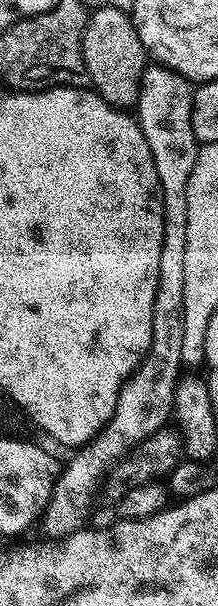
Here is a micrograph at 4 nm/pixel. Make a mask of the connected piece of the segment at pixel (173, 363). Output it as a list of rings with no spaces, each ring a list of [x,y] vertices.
[[[157,63],[147,64],[142,72],[142,86],[138,92],[136,120],[142,128],[144,139],[148,139],[148,147],[152,151],[152,159],[156,163],[156,175],[162,188],[162,206],[164,207],[164,243],[160,249],[160,271],[158,272],[158,287],[156,303],[152,309],[152,343],[141,364],[134,370],[133,376],[122,385],[120,395],[116,399],[116,411],[106,426],[98,432],[86,445],[77,450],[78,453],[70,462],[65,462],[59,472],[58,481],[50,496],[50,502],[40,514],[40,526],[50,537],[65,539],[72,533],[77,533],[87,524],[90,512],[94,509],[94,500],[103,488],[104,482],[110,476],[111,469],[129,457],[135,447],[144,443],[148,435],[167,428],[174,416],[174,396],[176,387],[184,373],[182,352],[184,351],[184,251],[188,247],[188,179],[192,175],[192,167],[196,167],[196,155],[200,142],[192,131],[192,103],[194,102],[195,86],[187,77],[182,77],[175,69]]]

